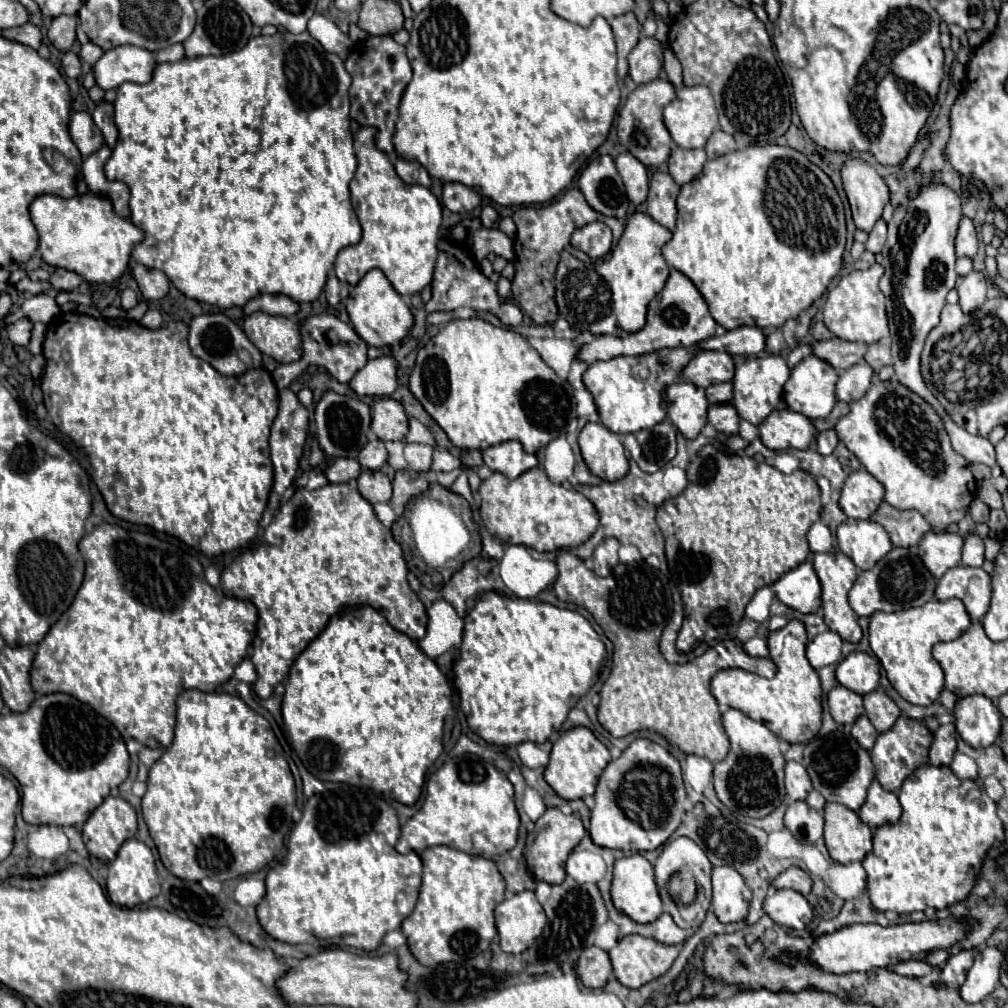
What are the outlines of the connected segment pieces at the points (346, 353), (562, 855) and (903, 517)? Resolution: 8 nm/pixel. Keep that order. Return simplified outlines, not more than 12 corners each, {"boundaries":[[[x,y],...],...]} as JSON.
{"boundaries":[[[334,315],[300,323],[302,359],[340,383],[368,361],[366,343]],[[546,809],[524,857],[536,881],[562,883],[586,831],[576,815]],[[886,501],[870,519],[894,547],[914,547],[930,531],[918,511]]]}

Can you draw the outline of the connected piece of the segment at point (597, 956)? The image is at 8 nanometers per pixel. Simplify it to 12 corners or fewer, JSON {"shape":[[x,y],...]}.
{"shape":[[586,947],[576,973],[588,989],[604,987],[612,973],[608,953]]}

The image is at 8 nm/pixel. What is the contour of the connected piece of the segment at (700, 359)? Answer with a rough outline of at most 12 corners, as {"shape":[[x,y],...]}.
{"shape":[[698,351],[682,377],[702,389],[730,381],[734,359]]}

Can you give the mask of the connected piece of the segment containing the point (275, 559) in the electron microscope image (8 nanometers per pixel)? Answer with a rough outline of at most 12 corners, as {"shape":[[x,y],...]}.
{"shape":[[350,483],[296,489],[222,571],[260,699],[338,607],[414,641],[428,615]]}

